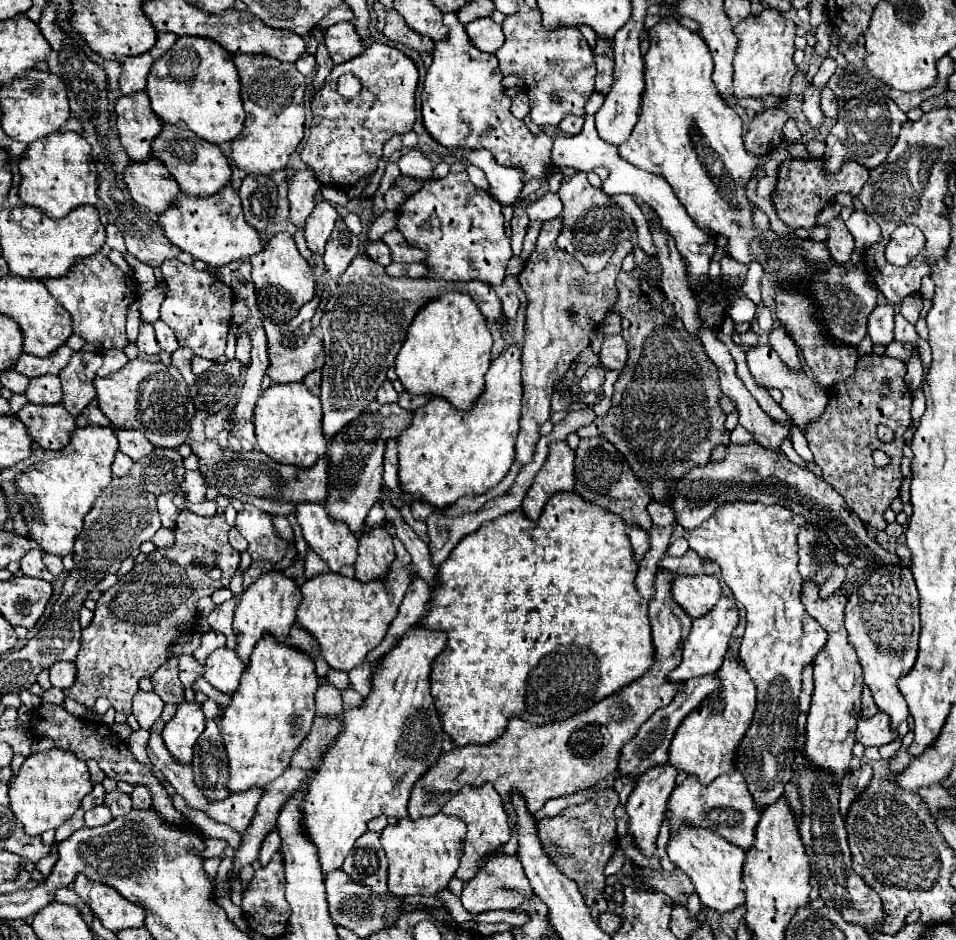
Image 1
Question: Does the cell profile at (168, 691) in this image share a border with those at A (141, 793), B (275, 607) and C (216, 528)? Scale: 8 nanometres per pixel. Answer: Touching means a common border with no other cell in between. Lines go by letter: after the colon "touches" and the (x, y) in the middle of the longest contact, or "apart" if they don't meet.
A: apart
B: apart
C: touches (160, 665)

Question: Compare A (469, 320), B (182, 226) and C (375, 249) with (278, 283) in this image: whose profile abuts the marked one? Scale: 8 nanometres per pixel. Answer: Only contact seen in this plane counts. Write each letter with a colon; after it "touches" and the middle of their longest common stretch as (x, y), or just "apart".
A: apart
B: touches (258, 252)
C: apart

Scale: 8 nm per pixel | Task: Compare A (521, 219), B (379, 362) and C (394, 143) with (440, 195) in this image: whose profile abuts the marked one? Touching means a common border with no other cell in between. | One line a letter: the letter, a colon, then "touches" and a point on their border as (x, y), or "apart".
A: touches (511, 247)
B: touches (461, 281)
C: apart

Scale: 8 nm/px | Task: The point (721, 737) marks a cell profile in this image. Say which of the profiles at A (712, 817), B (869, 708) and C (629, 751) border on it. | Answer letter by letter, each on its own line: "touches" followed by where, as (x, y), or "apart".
A: touches (712, 781)
B: apart
C: touches (691, 712)

